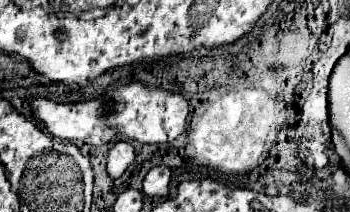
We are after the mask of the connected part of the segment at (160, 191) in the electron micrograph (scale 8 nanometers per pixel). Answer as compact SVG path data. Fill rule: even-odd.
M168 166L152 168L144 178L144 194L148 196L168 196L172 170Z

